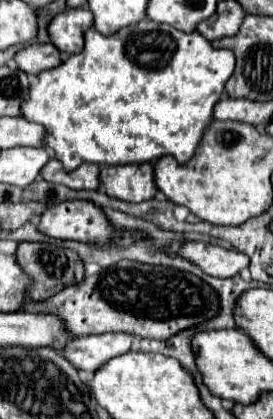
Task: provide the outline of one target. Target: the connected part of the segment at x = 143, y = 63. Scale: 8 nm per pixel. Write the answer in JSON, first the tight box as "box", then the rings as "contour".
{"box":[22,19,234,173],"contour":[[[144,19],[136,25],[124,27],[118,33],[104,37],[102,33],[96,33],[96,29],[86,31],[84,35],[84,51],[80,55],[72,55],[68,57],[62,65],[42,71],[38,75],[38,81],[30,85],[28,97],[22,103],[22,115],[28,121],[40,123],[48,129],[46,135],[46,145],[52,147],[56,151],[56,159],[60,159],[64,163],[64,169],[70,173],[74,169],[78,169],[82,163],[98,163],[98,165],[136,165],[136,163],[154,163],[164,155],[174,155],[180,163],[190,161],[192,153],[196,153],[196,145],[200,145],[200,137],[204,137],[204,129],[208,129],[208,125],[214,119],[214,105],[224,97],[224,85],[230,79],[234,71],[234,55],[228,49],[214,49],[200,33],[192,31],[192,33],[184,33],[178,31],[166,23],[154,23],[150,19]]]}

